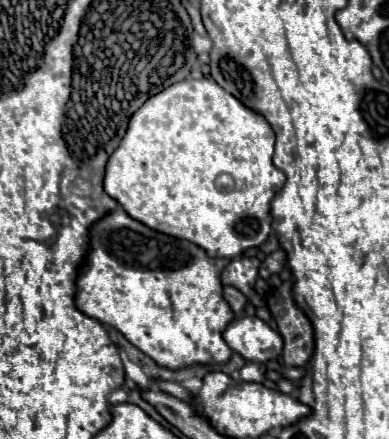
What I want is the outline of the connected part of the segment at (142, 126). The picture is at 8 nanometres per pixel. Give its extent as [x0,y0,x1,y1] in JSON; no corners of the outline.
[105,78,285,258]

